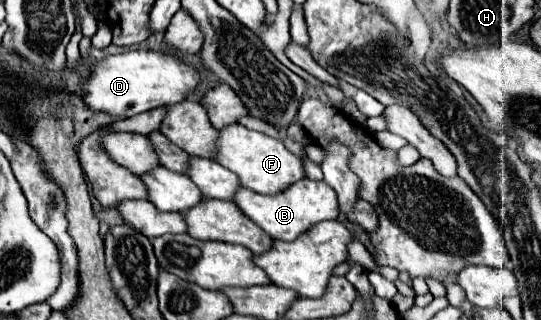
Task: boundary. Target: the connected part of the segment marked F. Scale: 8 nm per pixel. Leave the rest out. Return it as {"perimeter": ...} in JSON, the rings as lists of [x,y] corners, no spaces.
{"perimeter":[[[231,124],[229,128],[221,130],[217,162],[235,172],[245,188],[255,190],[259,194],[279,194],[291,184],[305,178],[303,160],[289,152],[281,140],[275,140],[263,132],[249,130],[241,124]]]}

